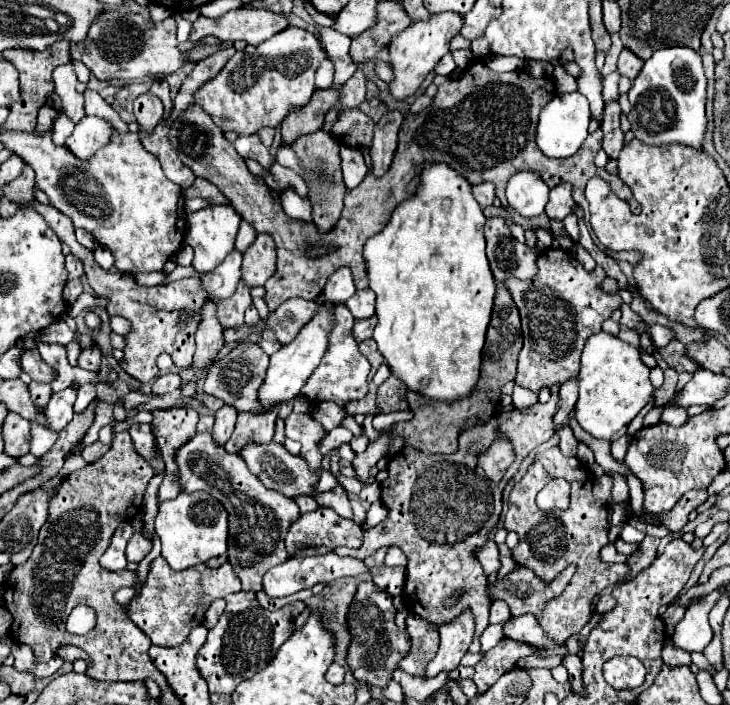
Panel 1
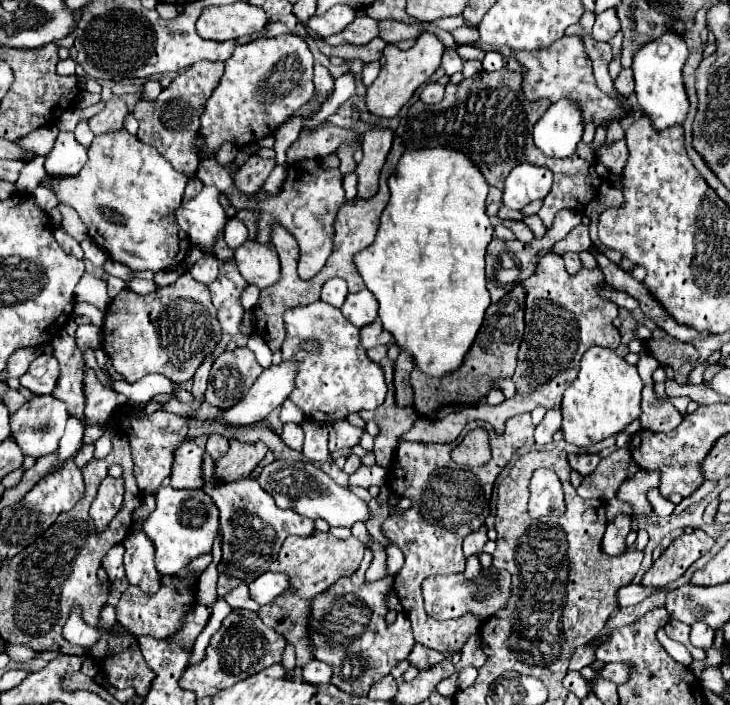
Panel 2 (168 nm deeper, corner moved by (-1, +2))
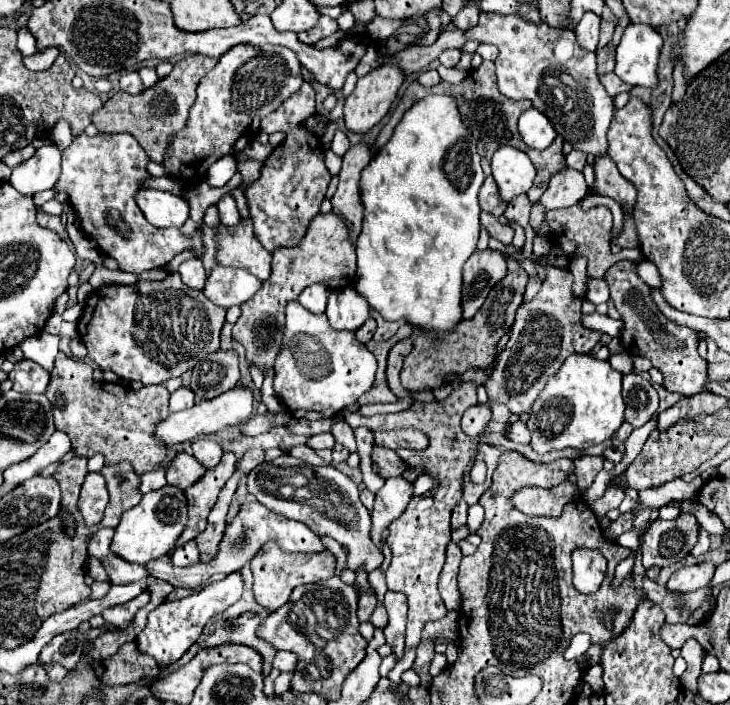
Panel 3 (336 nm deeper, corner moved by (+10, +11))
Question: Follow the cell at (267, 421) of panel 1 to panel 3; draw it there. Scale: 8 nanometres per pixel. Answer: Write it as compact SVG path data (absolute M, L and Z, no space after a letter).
M225 453L215 469L209 469L205 473L205 477L201 477L201 481L197 481L197 485L193 485L185 491L189 519L187 519L187 525L185 525L181 537L177 539L177 545L171 551L175 551L183 543L195 539L201 531L205 531L207 515L213 509L221 487L227 483L227 479L233 475L233 471L235 471L235 455Z

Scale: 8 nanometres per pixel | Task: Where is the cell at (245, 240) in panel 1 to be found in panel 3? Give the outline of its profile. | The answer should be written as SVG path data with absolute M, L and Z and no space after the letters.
M303 83L301 89L293 93L285 105L281 105L281 109L275 109L269 113L269 117L265 117L265 121L261 121L261 131L267 135L285 133L285 141L267 157L261 177L245 191L255 235L271 253L279 247L299 245L311 219L319 213L321 201L325 199L325 191L331 181L331 175L323 163L323 143L305 127L305 119L313 113L315 91L309 83Z

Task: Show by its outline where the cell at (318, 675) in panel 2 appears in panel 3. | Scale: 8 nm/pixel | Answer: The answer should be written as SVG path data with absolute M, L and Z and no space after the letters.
M277 651L275 657L273 657L273 661L271 661L271 665L273 665L275 669L279 669L279 671L293 673L295 657L293 657L293 653L289 653L289 651Z

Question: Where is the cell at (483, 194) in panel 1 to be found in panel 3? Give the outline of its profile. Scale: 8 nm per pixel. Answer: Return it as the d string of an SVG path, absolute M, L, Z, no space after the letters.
M489 175L479 191L479 205L483 211L495 215L495 217L501 217L507 209L507 203L499 197L499 187L495 183L495 179Z

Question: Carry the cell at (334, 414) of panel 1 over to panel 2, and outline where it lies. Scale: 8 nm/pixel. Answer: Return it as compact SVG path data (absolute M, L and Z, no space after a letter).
M348 420L334 422L332 426L328 426L328 430L330 430L330 444L328 444L328 448L332 452L338 452L340 448L346 448L346 446L356 446L360 436L362 436L362 428L352 426Z

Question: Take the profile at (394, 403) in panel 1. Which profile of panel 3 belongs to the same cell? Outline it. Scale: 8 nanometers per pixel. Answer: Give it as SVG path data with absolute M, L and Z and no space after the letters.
M411 337L403 339L389 351L389 357L387 357L387 381L389 381L389 389L397 397L409 397L411 395L407 389L403 389L403 385L399 381L399 371L401 371L403 359L409 355L411 347L413 347L413 339Z

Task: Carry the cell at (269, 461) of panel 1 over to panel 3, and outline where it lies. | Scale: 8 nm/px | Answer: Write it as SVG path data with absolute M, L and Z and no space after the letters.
M297 459L295 465L291 463L291 467L279 467L277 461L261 463L247 475L247 489L267 509L305 523L319 537L335 539L347 549L347 567L351 571L363 569L365 573L371 573L381 567L383 555L371 541L371 515L359 501L359 489L351 477L337 471L333 465L313 467L301 459Z

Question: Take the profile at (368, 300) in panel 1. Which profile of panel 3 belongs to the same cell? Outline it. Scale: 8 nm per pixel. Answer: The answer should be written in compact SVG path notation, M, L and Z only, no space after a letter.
M341 287L331 291L325 315L333 329L357 331L369 317L369 303L351 287Z

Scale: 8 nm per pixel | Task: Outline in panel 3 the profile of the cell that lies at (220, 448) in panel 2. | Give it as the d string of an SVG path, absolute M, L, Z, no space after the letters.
M199 439L191 445L193 449L193 457L205 467L205 469L213 469L221 457L223 457L223 451L219 447L217 441L211 441L211 439Z

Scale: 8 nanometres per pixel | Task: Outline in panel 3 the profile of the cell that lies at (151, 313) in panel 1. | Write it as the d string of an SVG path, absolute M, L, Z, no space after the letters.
M171 273L165 281L139 281L135 285L105 285L89 295L83 307L83 315L77 323L81 341L85 343L89 357L103 369L113 371L125 381L137 381L141 385L165 383L171 377L181 377L185 371L205 357L219 351L219 331L225 323L225 309L205 301L201 291L189 289L179 273Z

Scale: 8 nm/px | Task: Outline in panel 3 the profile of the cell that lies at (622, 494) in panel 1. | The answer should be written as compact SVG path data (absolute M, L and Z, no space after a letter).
M573 551L573 585L581 593L595 593L605 577L605 559L599 551Z

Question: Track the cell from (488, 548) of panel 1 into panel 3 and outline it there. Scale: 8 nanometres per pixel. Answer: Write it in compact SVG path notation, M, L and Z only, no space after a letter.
M461 499L455 507L453 507L453 513L451 513L451 527L453 529L457 529L457 527L461 527L461 525L465 525L467 523L467 503L465 503L465 499Z

